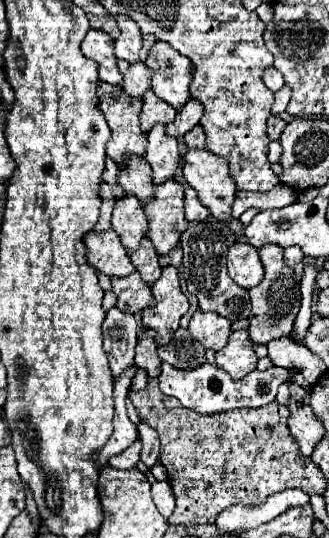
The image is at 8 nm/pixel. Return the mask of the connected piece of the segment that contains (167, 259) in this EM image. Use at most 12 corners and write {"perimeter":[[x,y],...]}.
{"perimeter":[[182,249],[170,251],[168,255],[160,257],[162,267],[174,265],[182,267]]}

